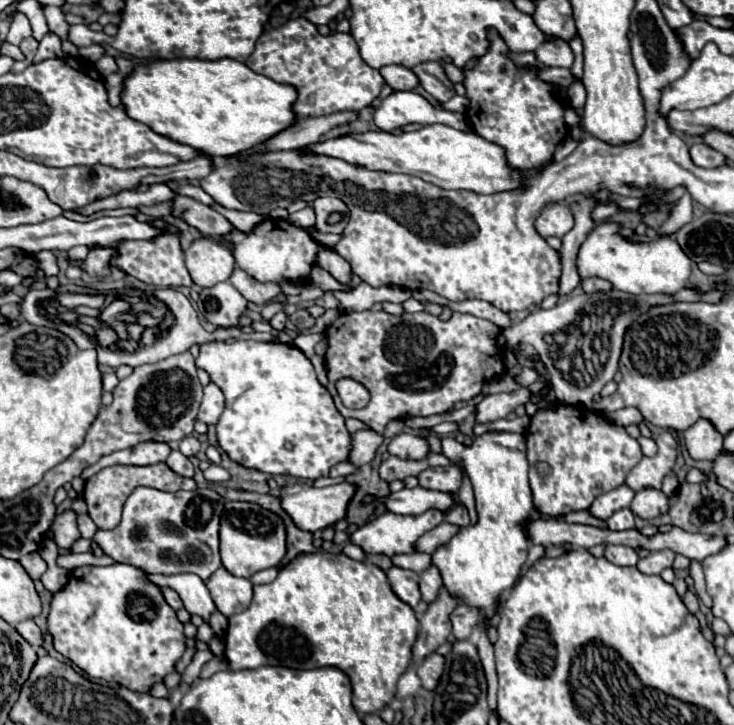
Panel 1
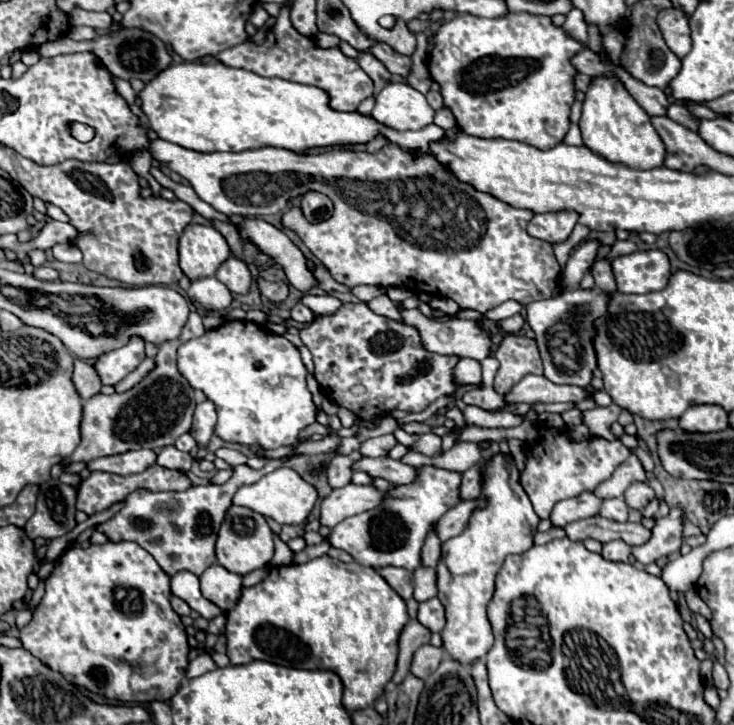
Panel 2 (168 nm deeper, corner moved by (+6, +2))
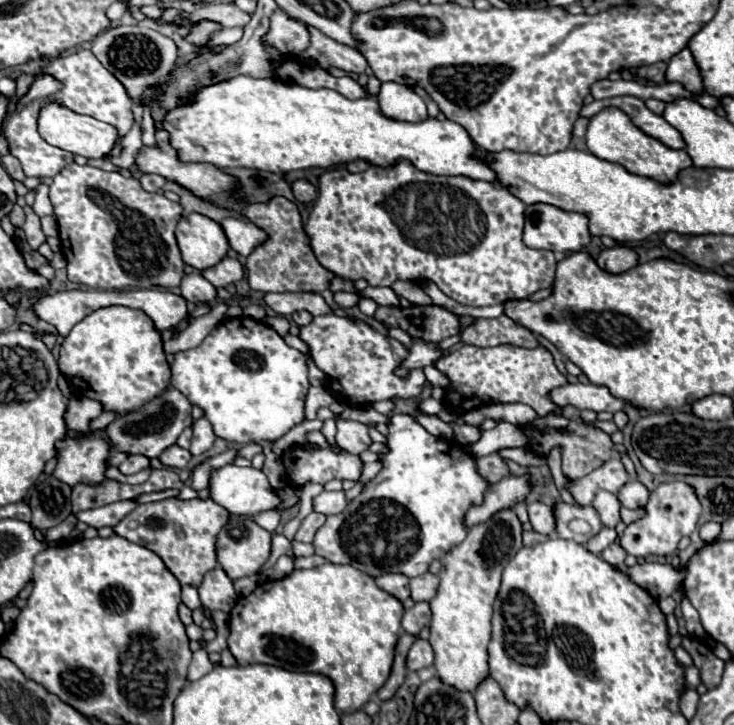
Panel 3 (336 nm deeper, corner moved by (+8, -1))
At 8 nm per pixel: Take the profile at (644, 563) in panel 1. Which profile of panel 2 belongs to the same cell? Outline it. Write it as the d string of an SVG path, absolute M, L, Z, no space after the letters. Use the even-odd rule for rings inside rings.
M673 508L667 518L659 518L657 526L651 530L653 532L651 540L643 546L633 548L633 556L637 558L637 562L647 566L647 564L659 560L661 556L677 554L681 548L681 542L683 542L681 520L683 520L683 516L677 508Z

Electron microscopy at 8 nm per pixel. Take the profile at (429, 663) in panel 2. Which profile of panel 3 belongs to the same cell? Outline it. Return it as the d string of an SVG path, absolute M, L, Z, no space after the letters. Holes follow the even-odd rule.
M417 637L409 649L409 655L407 655L407 669L419 671L419 669L431 667L431 665L433 665L433 649L425 639Z

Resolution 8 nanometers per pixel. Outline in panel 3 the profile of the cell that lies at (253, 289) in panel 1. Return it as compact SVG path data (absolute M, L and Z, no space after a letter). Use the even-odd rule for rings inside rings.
M223 257L217 265L201 271L207 281L211 281L215 287L229 287L235 281L243 277L243 265L237 259Z

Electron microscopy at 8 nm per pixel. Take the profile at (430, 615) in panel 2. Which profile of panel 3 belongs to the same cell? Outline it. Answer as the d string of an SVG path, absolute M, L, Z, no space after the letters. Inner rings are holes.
M415 603L411 609L405 611L403 615L403 621L401 621L401 627L409 633L409 635L419 635L419 631L429 625L429 619L431 619L431 609L429 609L429 603Z

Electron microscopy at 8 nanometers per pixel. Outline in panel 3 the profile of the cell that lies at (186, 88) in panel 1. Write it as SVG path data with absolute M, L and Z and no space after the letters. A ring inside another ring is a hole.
M233 77L229 81L203 87L195 95L193 103L181 101L179 107L165 115L163 127L171 135L171 145L177 149L181 161L207 161L215 167L243 167L255 171L269 171L285 175L295 169L311 167L333 167L363 159L377 167L393 167L397 161L409 161L419 171L431 175L463 175L469 179L481 179L487 183L497 183L495 171L485 161L487 151L479 149L469 133L449 119L425 119L421 123L395 121L381 113L377 99L357 99L349 101L331 89L307 89L293 81L281 79L253 79L253 77Z

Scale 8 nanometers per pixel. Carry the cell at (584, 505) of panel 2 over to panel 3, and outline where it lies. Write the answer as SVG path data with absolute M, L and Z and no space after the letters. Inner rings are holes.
M527 503L527 513L529 513L529 523L533 531L543 533L543 535L551 535L555 531L555 519L553 519L551 505Z

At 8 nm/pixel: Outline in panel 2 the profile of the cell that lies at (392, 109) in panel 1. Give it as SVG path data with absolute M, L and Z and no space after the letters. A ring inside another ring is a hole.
M389 82L375 98L371 118L379 124L405 132L419 130L433 122L435 110L429 106L425 96L413 90L409 84Z

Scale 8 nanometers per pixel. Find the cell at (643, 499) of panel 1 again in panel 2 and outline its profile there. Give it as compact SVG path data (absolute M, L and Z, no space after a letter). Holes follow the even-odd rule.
M635 482L625 492L627 506L635 508L635 510L643 510L653 498L655 498L655 492L647 482Z

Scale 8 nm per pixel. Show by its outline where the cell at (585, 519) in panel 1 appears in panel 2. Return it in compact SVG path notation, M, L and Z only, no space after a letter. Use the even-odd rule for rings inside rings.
M497 452L483 464L483 488L479 498L485 500L485 506L475 508L467 528L441 544L441 560L451 576L449 582L439 582L439 600L447 616L441 636L443 648L461 664L483 658L493 646L485 610L495 592L495 576L505 556L527 552L527 548L533 546L533 536L541 522L519 482L519 468L511 454Z

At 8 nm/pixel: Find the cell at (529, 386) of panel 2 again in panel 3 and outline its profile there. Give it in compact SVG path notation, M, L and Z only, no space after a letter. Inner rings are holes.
M567 383L563 387L557 387L551 391L551 399L557 405L573 405L577 409L591 409L591 411L621 411L627 401L611 395L611 391L605 385L593 385L593 383Z

